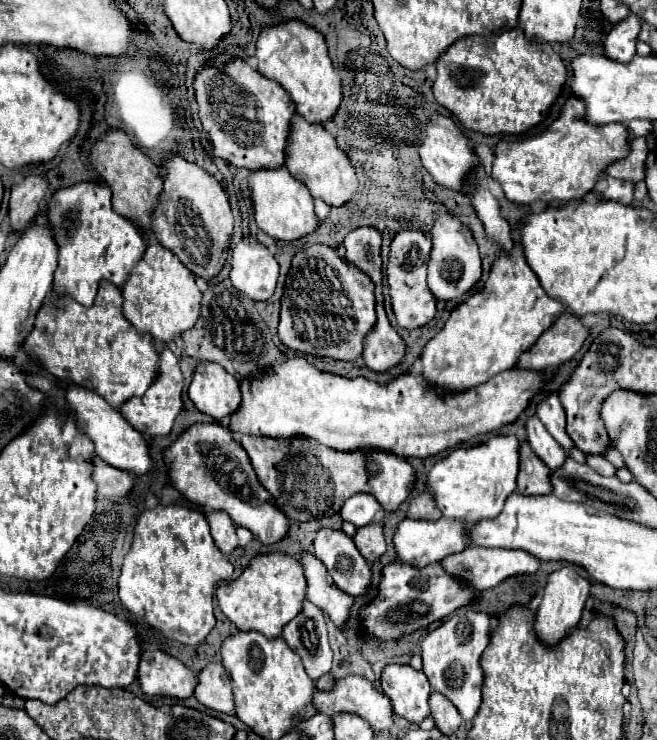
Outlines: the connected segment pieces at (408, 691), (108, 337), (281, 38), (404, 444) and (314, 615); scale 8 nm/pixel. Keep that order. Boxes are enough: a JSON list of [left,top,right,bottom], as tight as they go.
[[381,665,431,723],[23,281,157,409],[255,19,343,123],[229,355,553,457],[283,601,333,679]]

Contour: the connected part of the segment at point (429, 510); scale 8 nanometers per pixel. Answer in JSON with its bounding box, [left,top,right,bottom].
[405,491,441,521]

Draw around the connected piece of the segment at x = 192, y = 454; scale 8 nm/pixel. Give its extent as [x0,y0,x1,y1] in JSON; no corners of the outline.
[163,421,289,545]

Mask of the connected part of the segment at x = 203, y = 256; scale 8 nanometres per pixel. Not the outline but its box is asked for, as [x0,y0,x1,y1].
[151,153,233,279]

